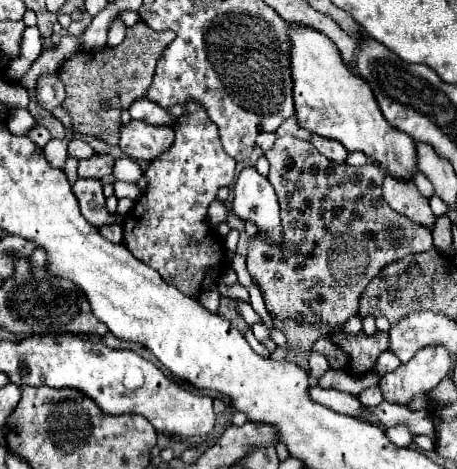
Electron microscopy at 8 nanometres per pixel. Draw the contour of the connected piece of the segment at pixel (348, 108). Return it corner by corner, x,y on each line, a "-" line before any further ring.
288,24
288,38
298,126
310,134
338,140
348,152
364,152
396,178
410,180
416,172
414,140
384,120
370,86
364,78
350,72
334,42
314,28
292,24

